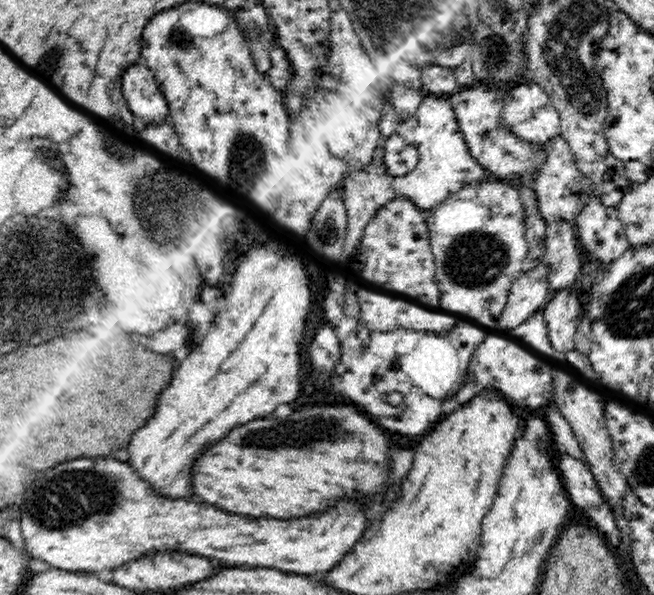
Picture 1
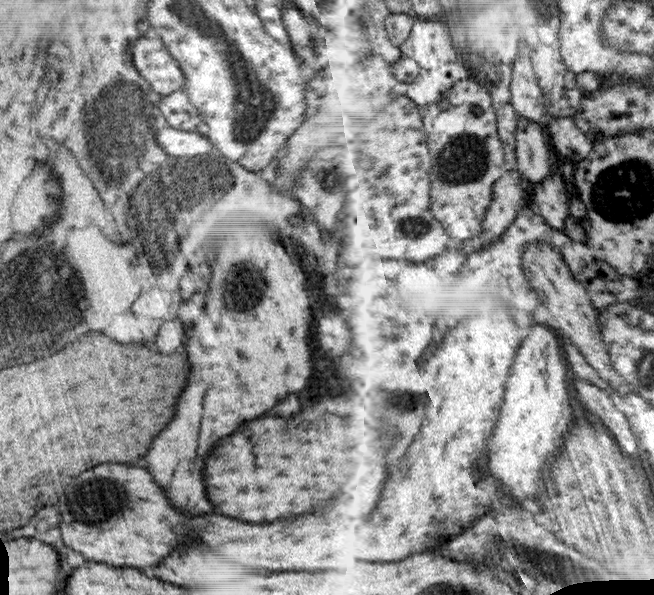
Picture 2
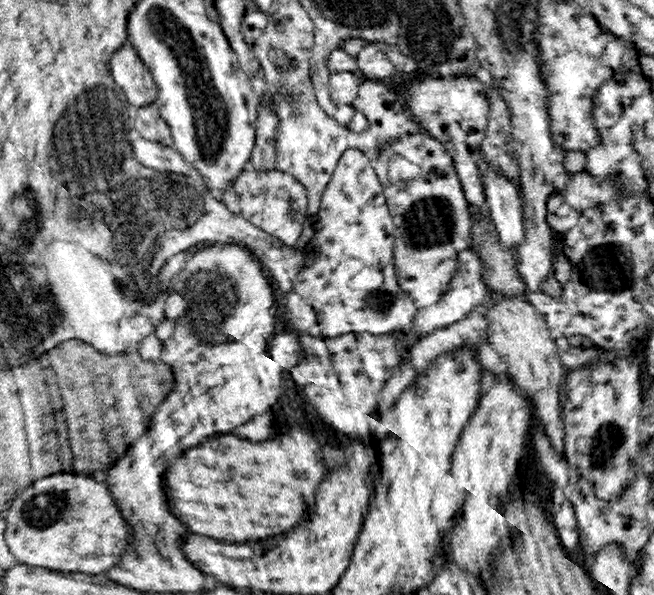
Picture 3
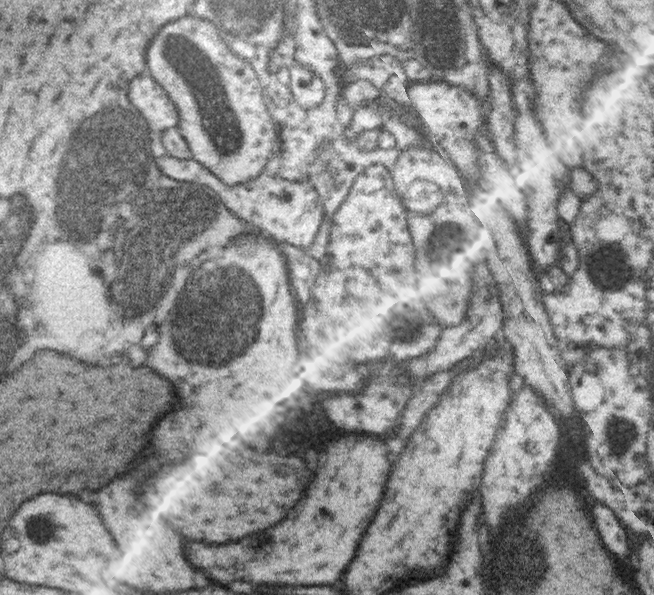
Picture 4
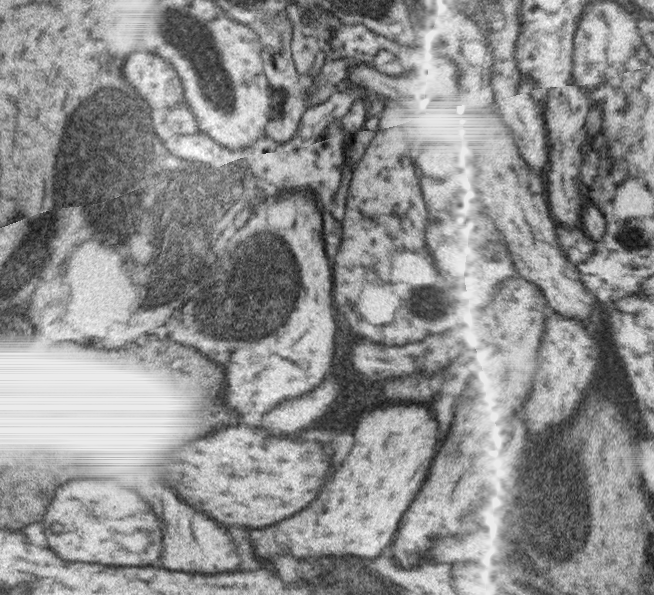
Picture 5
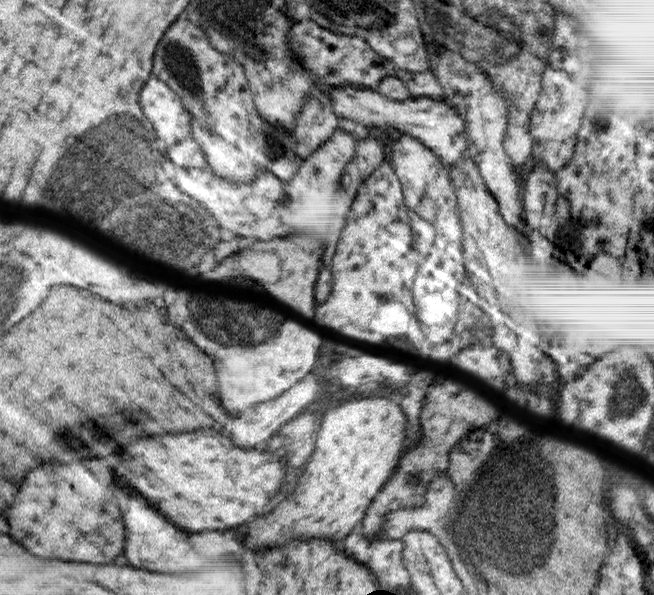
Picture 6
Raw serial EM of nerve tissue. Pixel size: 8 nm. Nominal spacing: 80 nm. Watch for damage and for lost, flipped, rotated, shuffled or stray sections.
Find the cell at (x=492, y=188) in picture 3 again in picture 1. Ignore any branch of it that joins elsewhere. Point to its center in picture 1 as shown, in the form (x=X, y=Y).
(x=565, y=268)

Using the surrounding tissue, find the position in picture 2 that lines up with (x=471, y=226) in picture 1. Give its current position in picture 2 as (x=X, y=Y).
(x=458, y=132)

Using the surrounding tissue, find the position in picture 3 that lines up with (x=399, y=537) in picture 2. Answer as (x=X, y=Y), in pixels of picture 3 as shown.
(x=360, y=592)

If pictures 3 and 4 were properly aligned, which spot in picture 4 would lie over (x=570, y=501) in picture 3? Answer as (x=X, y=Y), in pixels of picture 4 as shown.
(x=603, y=509)

